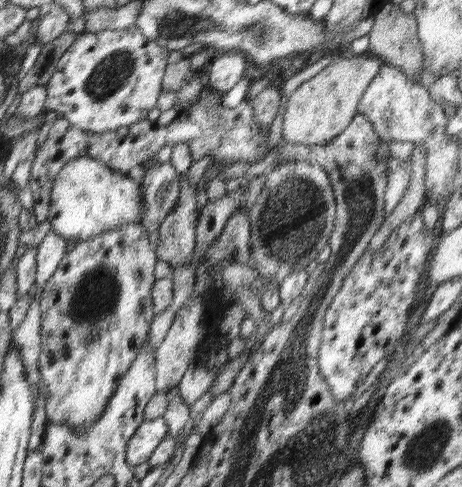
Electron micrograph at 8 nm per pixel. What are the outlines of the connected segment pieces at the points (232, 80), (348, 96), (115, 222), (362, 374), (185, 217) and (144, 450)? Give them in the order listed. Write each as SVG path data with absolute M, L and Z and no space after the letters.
M218 54L208 70L210 89L220 94L228 93L244 77L246 66L243 54Z
M371 55L340 57L332 60L314 78L303 82L289 98L282 126L284 140L290 144L311 146L324 145L336 138L355 118L368 84L384 64L387 63L383 59Z
M80 156L64 164L54 177L50 191L50 212L47 220L52 225L51 231L63 236L66 239L87 239L89 236L102 234L102 232L112 232L124 224L141 224L142 213L141 190L139 183L131 179L120 171L113 171L106 167L100 160L92 160L88 156Z
M418 212L414 214L412 218L406 218L398 229L394 230L388 238L384 241L384 244L378 249L371 253L368 248L362 253L360 259L354 263L354 266L348 271L348 274L345 276L343 283L340 285L339 291L334 295L330 306L326 309L325 312L325 324L322 327L322 338L320 341L320 346L317 352L318 355L318 368L320 368L320 376L324 380L327 381L327 385L330 387L330 392L333 398L337 400L337 402L348 402L349 404L352 402L351 396L356 392L356 386L358 386L357 382L360 382L362 378L366 378L368 373L371 372L372 368L382 358L386 358L388 355L392 355L394 351L394 346L400 344L399 340L404 336L404 330L406 330L406 322L408 322L408 312L410 312L410 308L412 308L414 304L414 294L416 294L416 290L418 290L418 286L423 283L423 277L425 276L425 269L427 268L427 261L431 256L431 252L435 247L435 243L439 238L440 231L436 228L433 230L426 230L424 228L423 216Z
M184 173L176 208L160 223L153 238L157 257L170 265L191 262L199 218L196 213L196 195L196 186L187 181Z
M164 417L144 421L127 444L126 462L132 468L146 462L166 435L168 425Z

